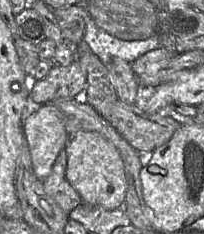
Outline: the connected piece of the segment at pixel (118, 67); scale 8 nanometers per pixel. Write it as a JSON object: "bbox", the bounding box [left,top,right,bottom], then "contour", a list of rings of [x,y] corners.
{"bbox":[106,58,138,104],"contour":[[[114,58],[106,66],[118,100],[128,104],[134,103],[138,90],[138,79],[131,63],[120,58]]]}

